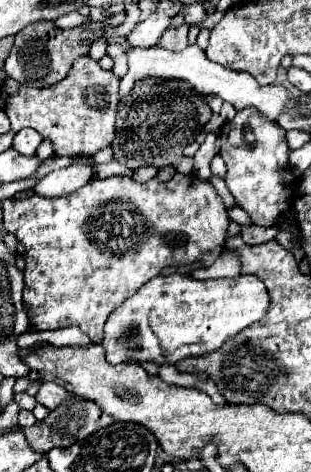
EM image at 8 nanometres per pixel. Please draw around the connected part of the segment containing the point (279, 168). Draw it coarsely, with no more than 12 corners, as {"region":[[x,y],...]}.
{"region":[[251,107],[225,123],[225,183],[253,225],[291,205],[285,129]]}

